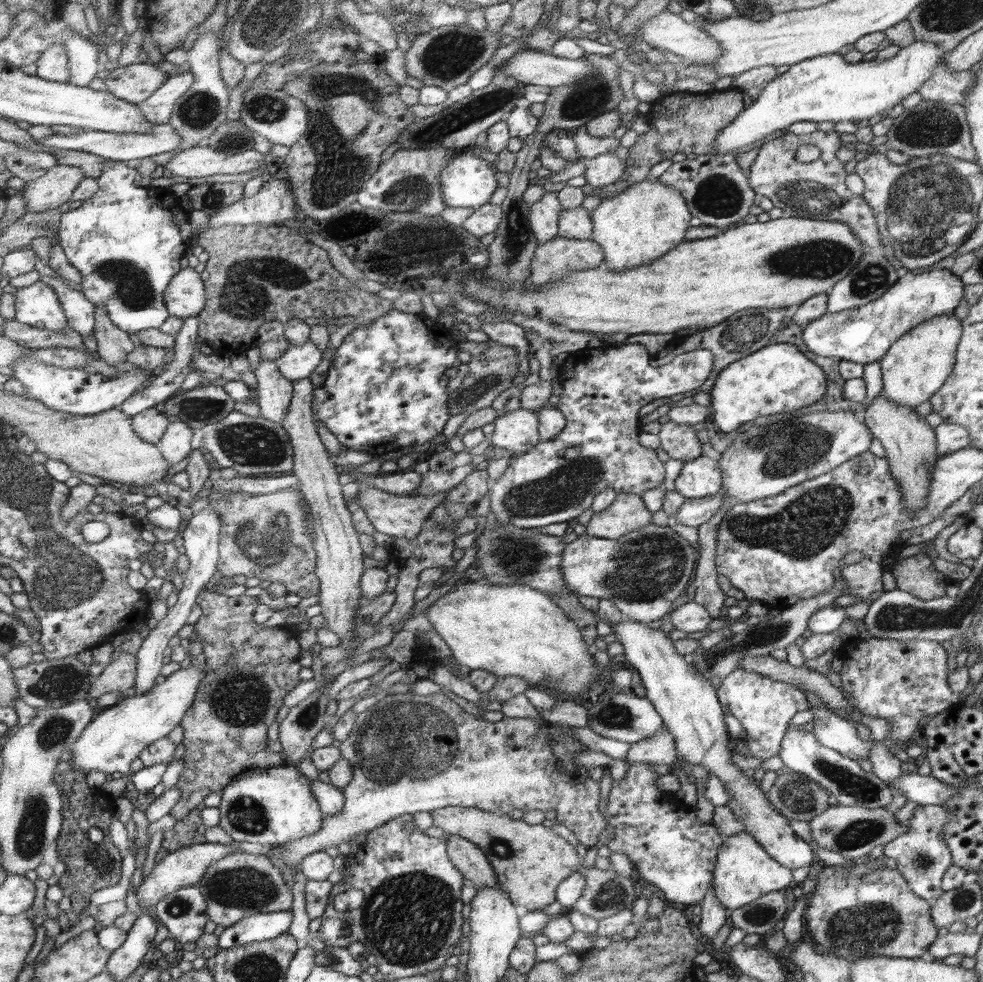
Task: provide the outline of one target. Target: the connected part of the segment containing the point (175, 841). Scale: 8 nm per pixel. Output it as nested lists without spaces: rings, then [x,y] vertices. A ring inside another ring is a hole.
[[[197,807],[190,811],[182,820],[177,821],[174,828],[163,832],[162,846],[164,854],[170,854],[180,848],[192,844],[204,844],[206,827],[202,824],[201,810]]]

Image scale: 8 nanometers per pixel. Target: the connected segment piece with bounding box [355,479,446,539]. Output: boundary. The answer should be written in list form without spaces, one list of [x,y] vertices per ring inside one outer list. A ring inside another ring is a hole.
[[[358,481],[359,493],[358,504],[361,504],[362,510],[366,512],[370,522],[374,525],[376,531],[386,533],[390,536],[404,537],[406,539],[414,539],[420,531],[424,521],[428,519],[428,515],[444,500],[446,491],[440,492],[430,497],[412,497],[412,495],[395,495],[380,490],[366,481]]]

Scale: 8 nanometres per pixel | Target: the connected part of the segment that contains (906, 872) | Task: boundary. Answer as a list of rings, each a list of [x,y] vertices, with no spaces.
[[[918,805],[914,816],[908,820],[908,832],[902,836],[896,836],[884,845],[884,857],[894,858],[897,864],[896,870],[903,873],[904,879],[908,880],[913,892],[931,903],[934,906],[943,896],[943,876],[950,865],[952,865],[952,855],[950,848],[944,842],[943,828],[946,822],[950,822],[952,813],[948,807],[942,805],[924,806]]]

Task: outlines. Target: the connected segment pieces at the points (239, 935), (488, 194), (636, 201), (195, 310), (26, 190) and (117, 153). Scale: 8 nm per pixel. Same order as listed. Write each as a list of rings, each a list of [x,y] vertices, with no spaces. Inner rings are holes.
[[[290,909],[282,912],[252,914],[236,924],[224,927],[224,931],[218,936],[217,945],[220,949],[228,949],[238,944],[272,939],[279,934],[289,932],[291,921]]]
[[[473,148],[460,150],[447,161],[439,184],[447,207],[474,210],[488,204],[498,188],[496,174],[484,160],[474,156]]]
[[[647,179],[603,200],[591,212],[591,219],[592,241],[604,249],[604,267],[610,272],[621,272],[648,264],[684,242],[684,234],[690,228],[690,209],[679,190],[661,180]]]
[[[194,268],[181,269],[167,288],[164,300],[172,316],[184,320],[199,315],[207,306],[207,292],[202,275]]]
[[[58,165],[43,176],[26,182],[22,190],[27,213],[52,211],[70,203],[74,190],[86,177],[76,166]]]
[[[168,123],[154,125],[145,134],[112,134],[110,132],[88,131],[83,134],[66,137],[64,135],[54,135],[37,141],[43,146],[43,151],[54,148],[56,150],[72,150],[76,152],[86,152],[104,160],[121,161],[126,163],[130,160],[141,160],[143,158],[159,156],[160,154],[172,153],[176,148],[183,146],[183,139],[180,134]]]

